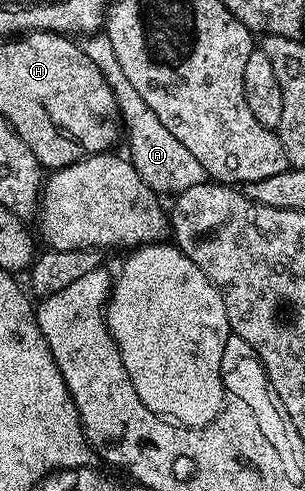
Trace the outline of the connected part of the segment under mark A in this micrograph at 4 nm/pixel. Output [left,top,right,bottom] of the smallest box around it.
[80,32,208,196]

